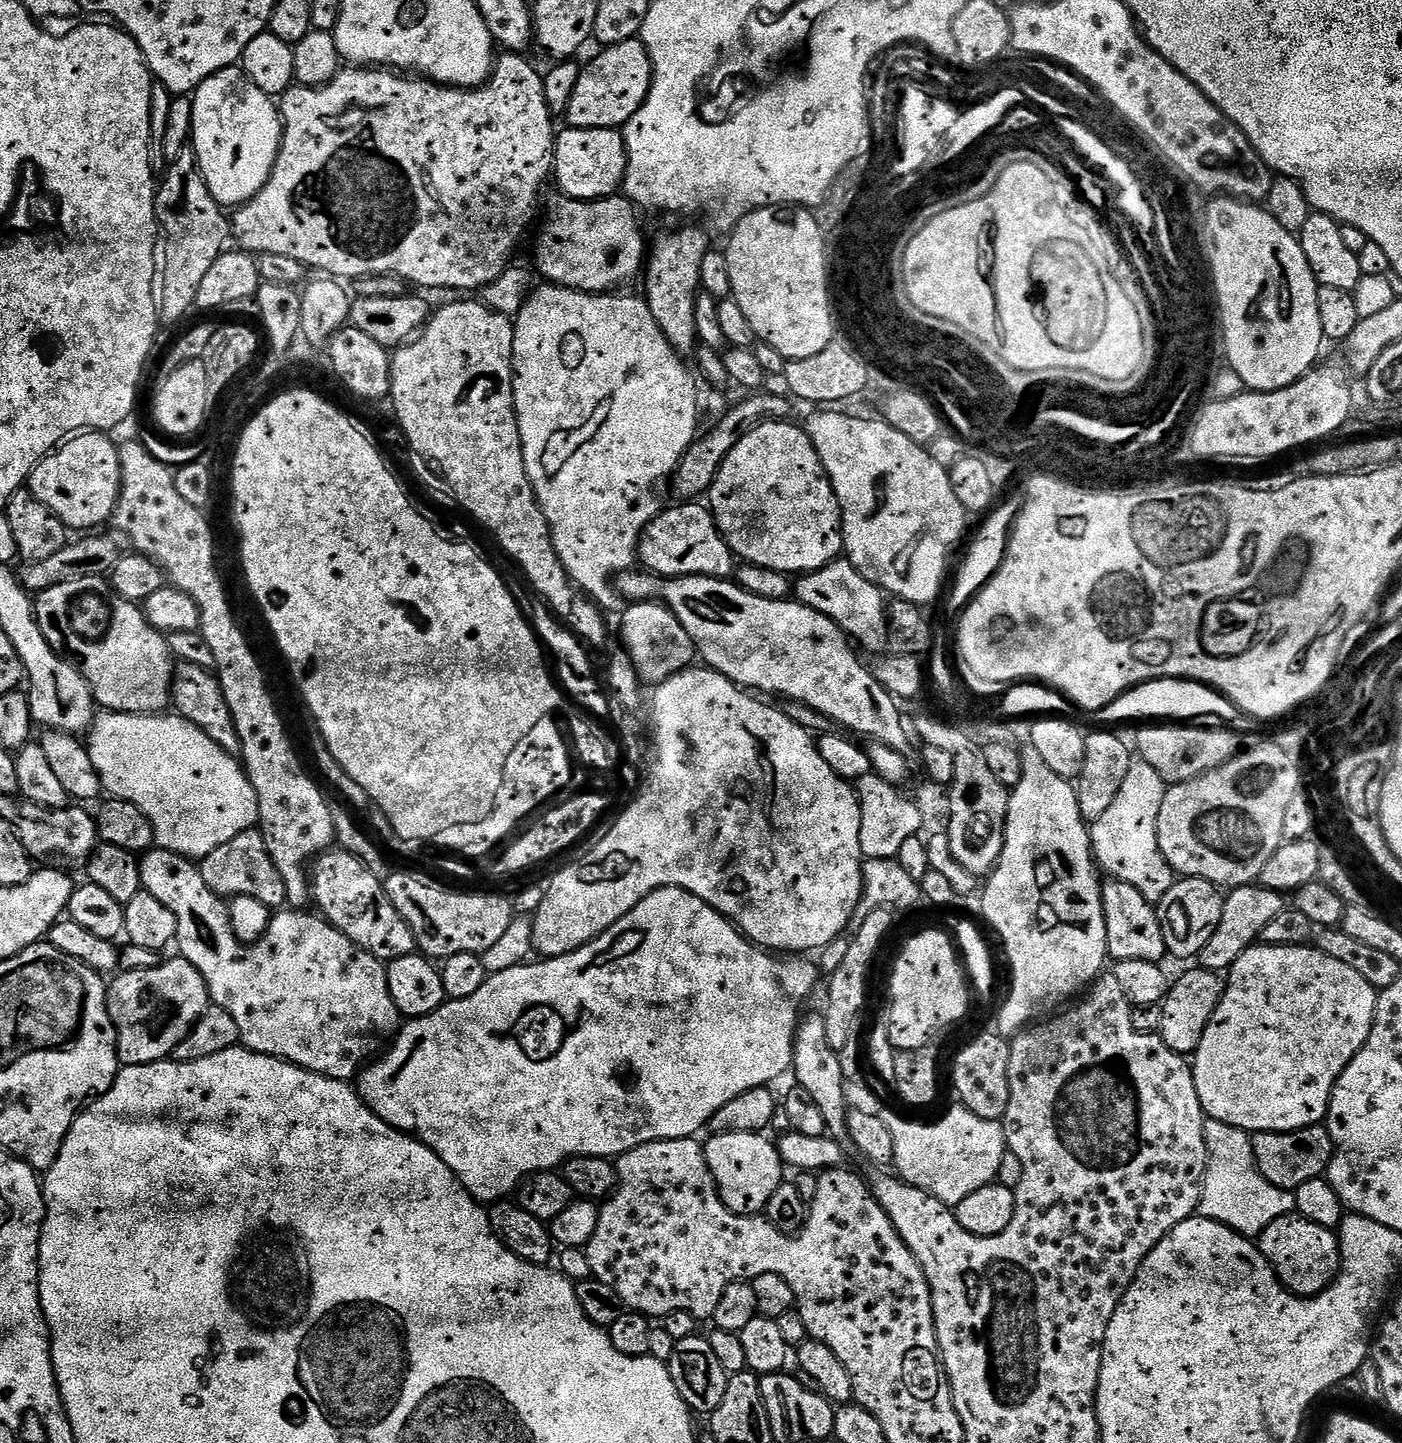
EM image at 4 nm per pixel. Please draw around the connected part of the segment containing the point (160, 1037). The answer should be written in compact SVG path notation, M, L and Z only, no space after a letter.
M165 959L158 966L146 970L121 971L115 977L117 980L107 985L108 1013L112 1024L116 1027L116 1052L120 1056L121 1065L153 1064L159 1060L169 1059L173 1050L178 1046L178 1042L182 1042L192 1033L192 1027L210 1007L208 987L202 974L194 970L189 960L175 959Z

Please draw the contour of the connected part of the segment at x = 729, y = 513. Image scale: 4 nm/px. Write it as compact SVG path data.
M765 422L759 424L754 430L745 432L740 437L739 442L734 446L734 450L730 450L730 454L726 454L726 458L722 462L722 466L718 470L718 474L714 478L712 487L706 493L706 504L710 509L716 525L720 528L720 533L724 535L724 540L732 547L733 553L741 561L757 564L763 568L770 570L778 570L785 574L803 574L805 572L813 572L819 568L825 568L832 560L841 559L844 552L844 531L840 528L840 503L832 489L830 478L825 476L824 467L818 458L818 450L814 450L814 446L810 442L807 431L803 427L800 428L793 422Z

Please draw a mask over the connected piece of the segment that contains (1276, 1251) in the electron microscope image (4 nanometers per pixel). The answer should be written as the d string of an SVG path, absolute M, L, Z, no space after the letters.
M1299 1214L1270 1222L1270 1226L1266 1226L1266 1230L1258 1237L1258 1247L1281 1284L1295 1296L1316 1296L1325 1292L1340 1271L1340 1241L1337 1233L1331 1228L1314 1226L1314 1222Z

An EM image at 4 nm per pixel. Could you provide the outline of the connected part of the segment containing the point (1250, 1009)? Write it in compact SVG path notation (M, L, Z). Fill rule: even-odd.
M1259 942L1245 950L1238 959L1233 962L1226 973L1224 993L1214 1010L1214 1018L1206 1026L1206 1034L1202 1034L1202 1042L1198 1042L1191 1061L1194 1086L1198 1090L1198 1098L1204 1107L1205 1117L1209 1120L1226 1122L1230 1126L1240 1128L1243 1132L1255 1134L1257 1132L1293 1132L1309 1128L1315 1124L1324 1124L1328 1115L1328 1103L1332 1097L1332 1087L1338 1082L1342 1070L1362 1050L1366 1038L1370 1038L1370 1030L1376 1013L1376 997L1378 989L1370 986L1362 974L1350 970L1343 962L1337 962L1334 958L1326 958L1315 946L1270 946Z

